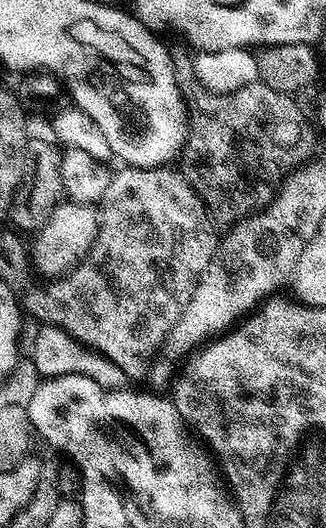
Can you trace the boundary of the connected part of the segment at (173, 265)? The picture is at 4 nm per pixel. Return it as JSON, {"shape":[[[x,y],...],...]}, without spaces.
{"shape":[[[126,166],[120,167],[121,171],[114,173],[107,184],[107,192],[102,196],[97,210],[97,235],[93,246],[85,253],[84,258],[73,267],[67,274],[50,281],[46,290],[37,290],[33,294],[33,303],[29,310],[37,318],[42,318],[42,323],[57,326],[65,330],[82,347],[96,352],[105,359],[106,363],[118,366],[129,378],[141,378],[150,373],[153,357],[164,347],[166,338],[169,337],[171,328],[176,324],[177,318],[184,310],[186,302],[193,296],[193,290],[197,282],[203,276],[207,264],[213,258],[213,252],[217,248],[218,235],[213,235],[213,226],[209,223],[210,211],[201,198],[193,191],[193,185],[181,175],[180,171],[169,166]]]}

